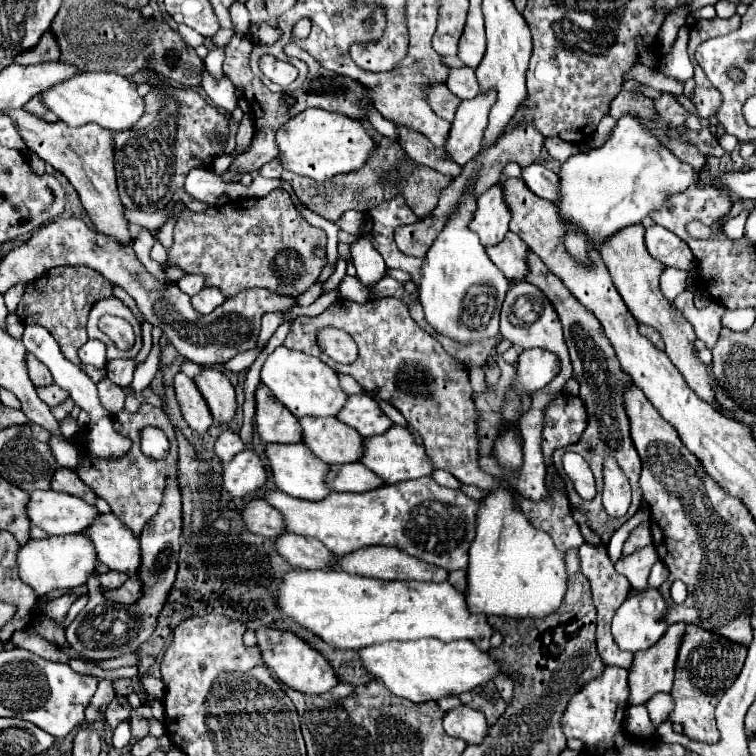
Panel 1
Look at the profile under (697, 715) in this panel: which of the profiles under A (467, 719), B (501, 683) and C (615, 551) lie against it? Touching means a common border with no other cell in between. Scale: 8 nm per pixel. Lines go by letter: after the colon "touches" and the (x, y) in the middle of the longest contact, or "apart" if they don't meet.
A: apart
B: apart
C: apart

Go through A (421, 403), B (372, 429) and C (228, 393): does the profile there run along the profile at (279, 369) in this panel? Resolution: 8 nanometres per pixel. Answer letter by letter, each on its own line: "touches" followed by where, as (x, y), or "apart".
A: touches (313, 356)
B: touches (343, 406)
C: apart

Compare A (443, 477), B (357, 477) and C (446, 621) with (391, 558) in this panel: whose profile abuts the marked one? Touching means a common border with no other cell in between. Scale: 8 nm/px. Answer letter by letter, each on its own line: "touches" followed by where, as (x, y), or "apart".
A: apart
B: apart
C: touches (388, 580)

